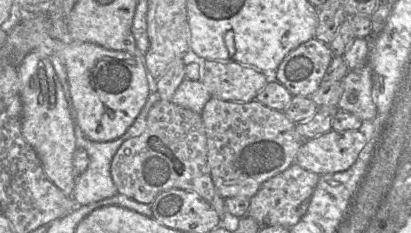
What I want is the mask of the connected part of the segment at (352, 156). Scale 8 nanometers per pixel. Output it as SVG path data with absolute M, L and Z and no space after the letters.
M330 130L304 141L295 163L319 176L342 172L356 162L365 144L365 136L360 131Z

